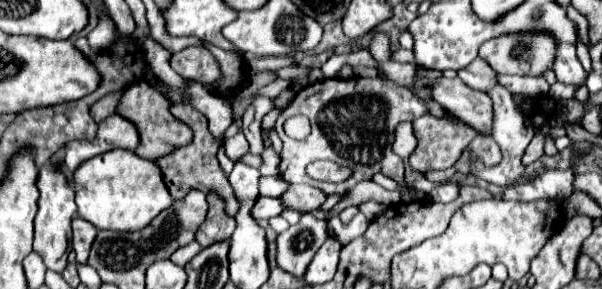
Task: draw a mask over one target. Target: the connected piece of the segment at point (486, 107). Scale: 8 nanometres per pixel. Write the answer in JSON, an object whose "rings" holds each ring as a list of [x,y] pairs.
{"rings":[[[441,78],[433,84],[433,98],[449,112],[459,116],[475,130],[491,136],[493,130],[493,106],[485,92],[473,90],[459,78]]]}

